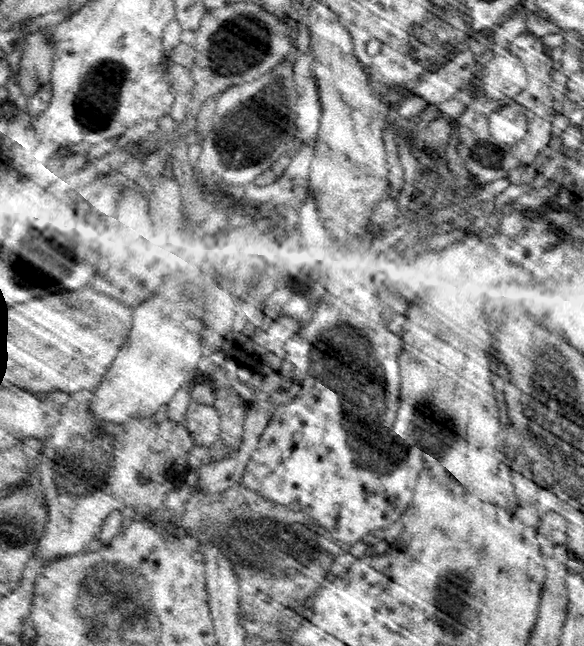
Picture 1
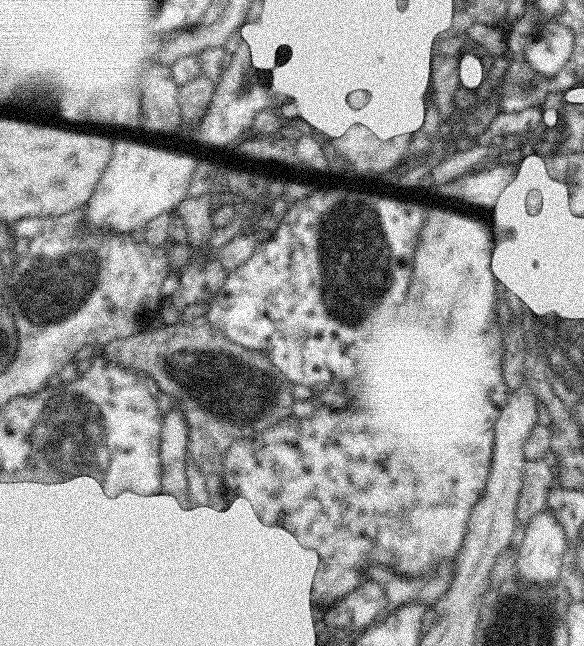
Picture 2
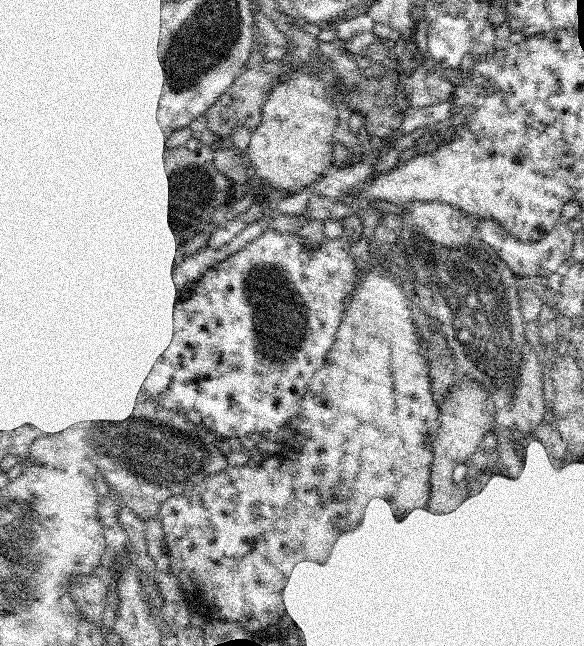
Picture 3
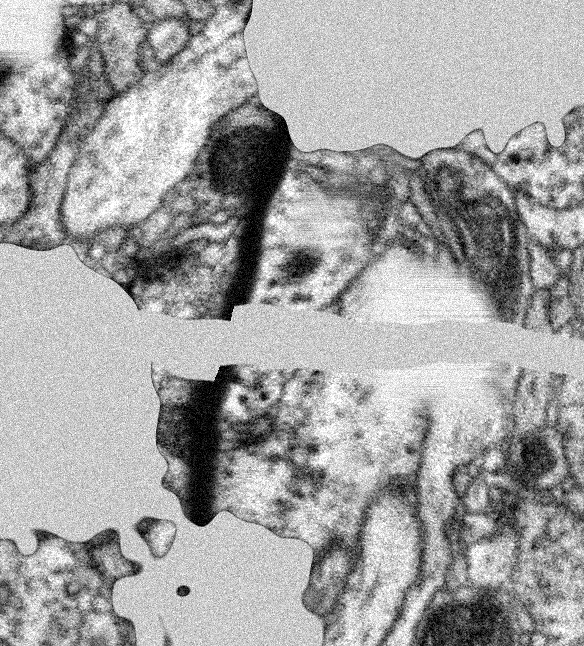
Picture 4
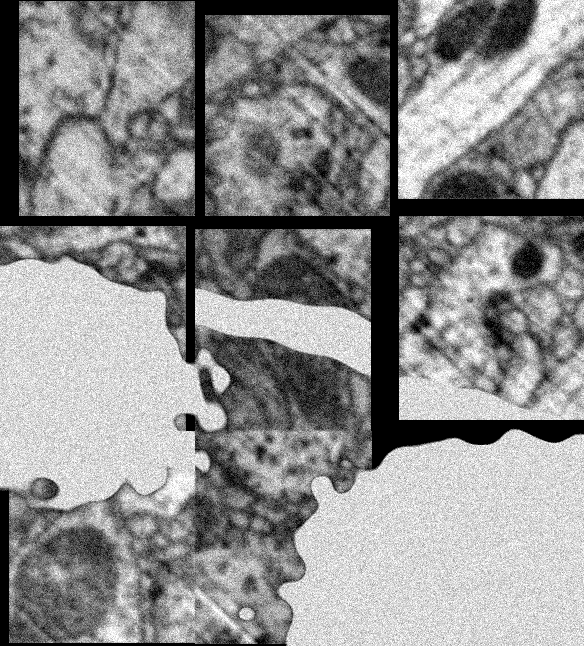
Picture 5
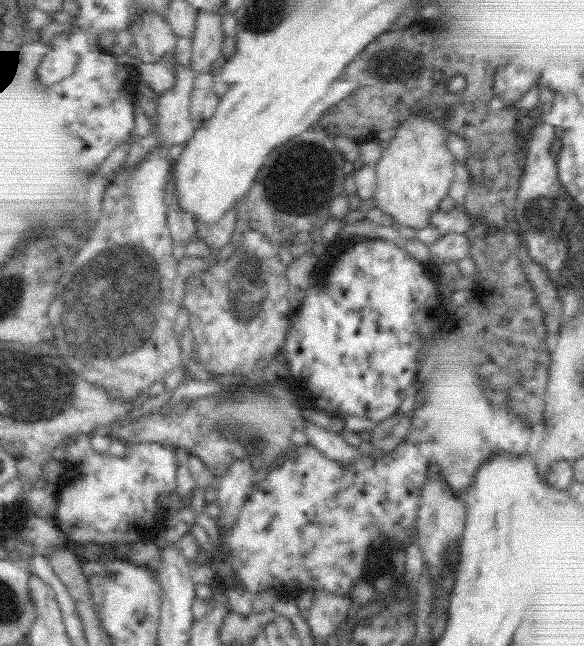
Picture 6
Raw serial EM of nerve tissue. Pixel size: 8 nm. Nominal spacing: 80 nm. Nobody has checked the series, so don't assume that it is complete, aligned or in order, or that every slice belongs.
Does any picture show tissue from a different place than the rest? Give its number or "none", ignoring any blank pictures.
none

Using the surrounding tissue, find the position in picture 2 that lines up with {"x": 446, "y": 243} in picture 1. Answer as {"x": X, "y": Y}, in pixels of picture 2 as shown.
{"x": 471, "y": 171}

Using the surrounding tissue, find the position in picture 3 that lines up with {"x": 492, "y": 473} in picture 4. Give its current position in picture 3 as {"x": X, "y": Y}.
{"x": 498, "y": 460}

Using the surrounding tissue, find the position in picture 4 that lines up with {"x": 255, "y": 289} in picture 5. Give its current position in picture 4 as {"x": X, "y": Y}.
{"x": 428, "y": 181}

